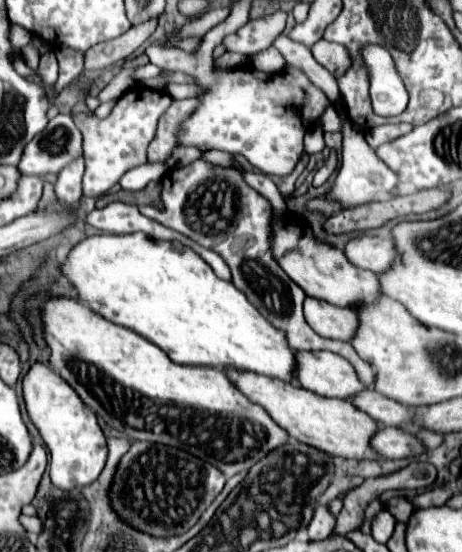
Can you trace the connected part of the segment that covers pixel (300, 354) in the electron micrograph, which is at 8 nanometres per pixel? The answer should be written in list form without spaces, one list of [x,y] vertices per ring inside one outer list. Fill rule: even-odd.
[[[294,351],[294,359],[296,359],[296,365],[294,365],[294,381],[308,389],[308,391],[314,391],[318,395],[326,395],[326,397],[340,397],[340,399],[348,399],[352,397],[354,393],[366,389],[356,373],[354,373],[354,367],[344,359],[344,357],[338,357],[330,351]]]

